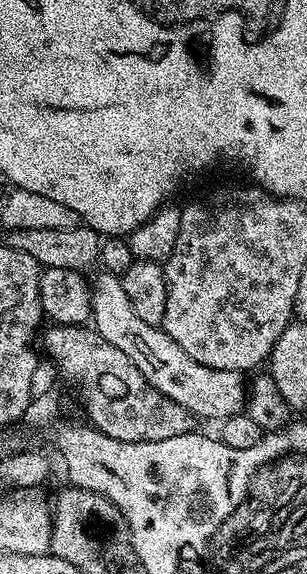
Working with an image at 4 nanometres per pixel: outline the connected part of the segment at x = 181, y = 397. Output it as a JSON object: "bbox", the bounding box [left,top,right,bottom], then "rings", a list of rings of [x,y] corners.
{"bbox":[90,270,246,422],"rings":[[[103,270],[97,271],[96,281],[90,284],[92,294],[91,327],[110,346],[118,346],[134,366],[166,398],[178,402],[193,417],[219,422],[231,416],[241,415],[246,408],[246,380],[234,370],[214,370],[210,366],[202,366],[202,362],[194,362],[178,342],[166,334],[163,327],[155,328],[150,322],[142,322],[138,314],[134,314],[134,306],[130,306],[130,298],[126,298],[126,290],[122,290],[119,276]]]}

